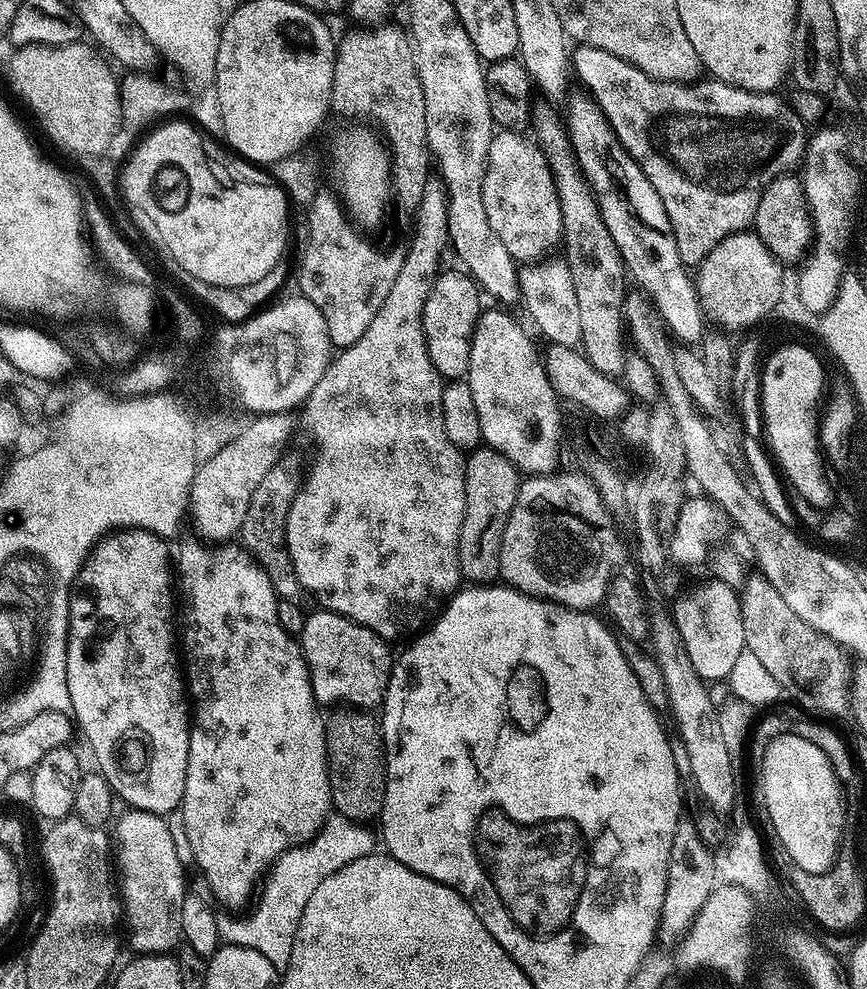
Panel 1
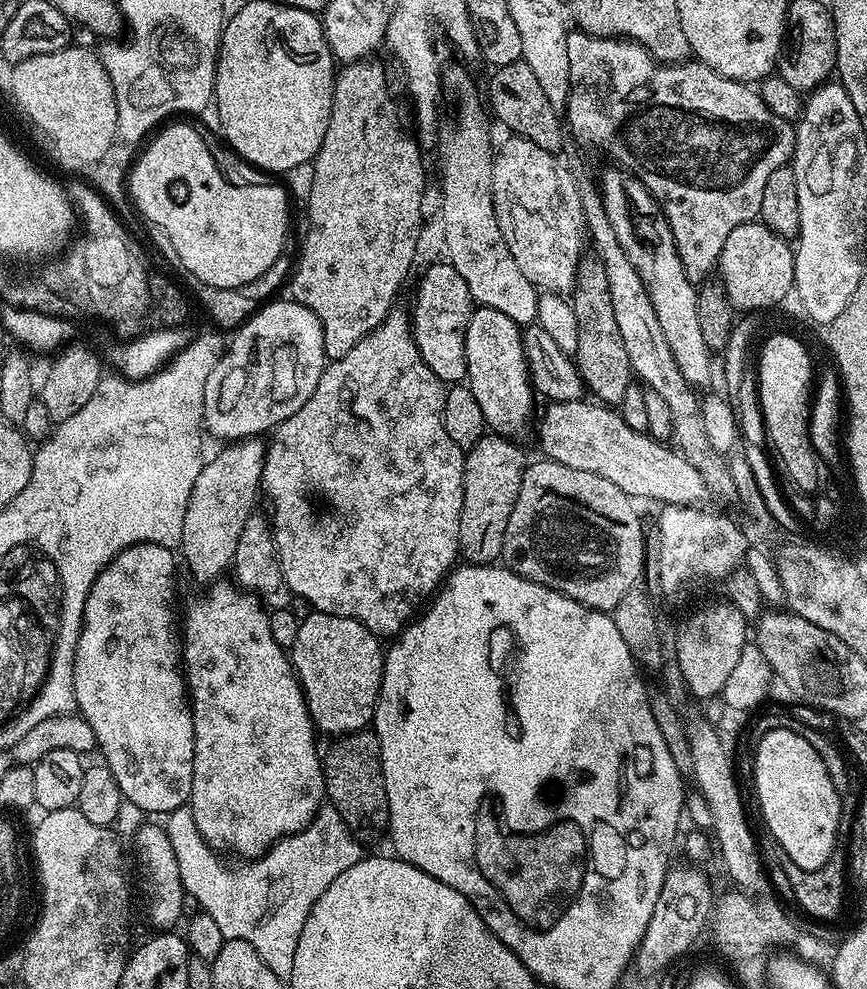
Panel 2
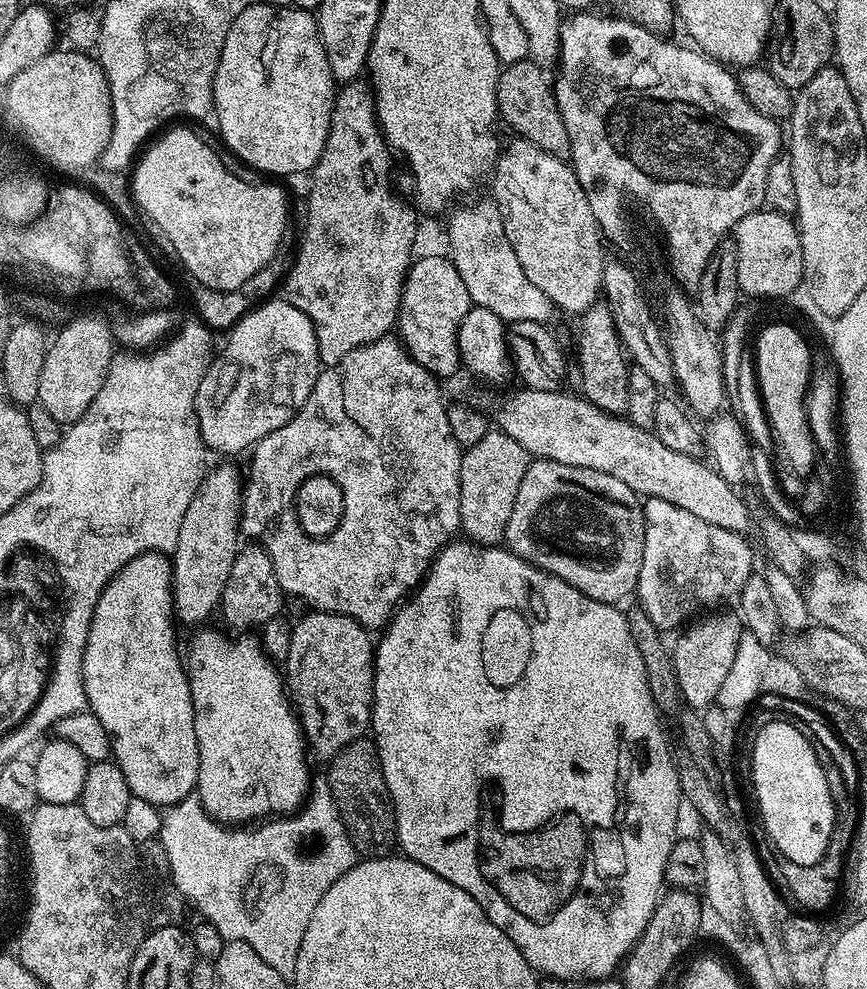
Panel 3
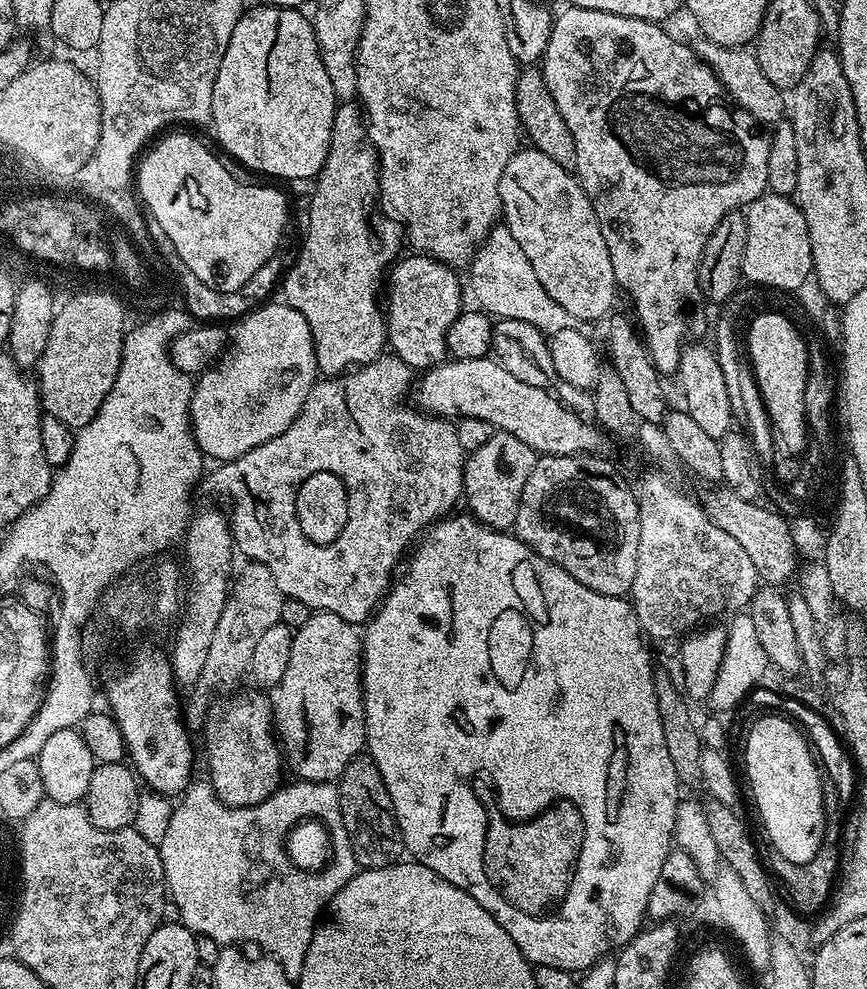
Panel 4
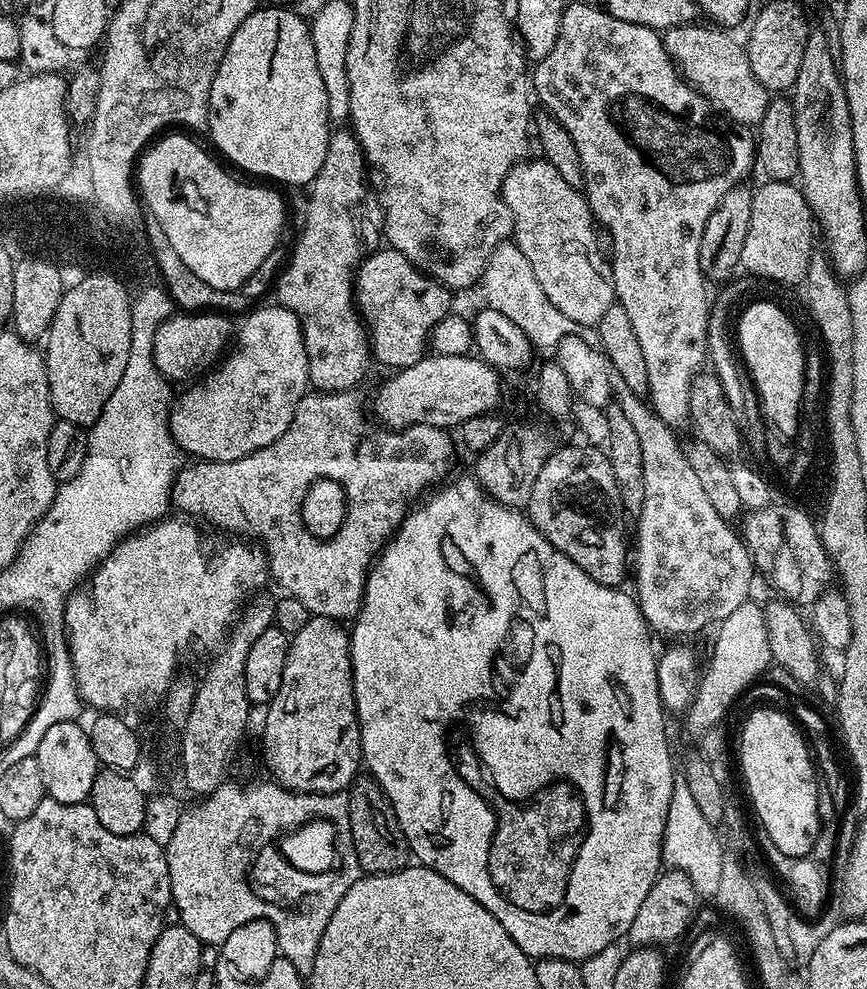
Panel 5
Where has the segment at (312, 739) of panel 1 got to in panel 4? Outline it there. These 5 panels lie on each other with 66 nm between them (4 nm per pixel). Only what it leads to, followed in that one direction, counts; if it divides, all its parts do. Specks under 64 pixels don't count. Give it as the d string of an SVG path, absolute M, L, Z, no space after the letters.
M255 691L245 696L229 695L228 704L222 705L217 712L215 709L202 728L208 750L207 779L217 798L231 808L254 806L270 798L281 787L280 775L286 772L282 748L274 735L269 697L263 691Z

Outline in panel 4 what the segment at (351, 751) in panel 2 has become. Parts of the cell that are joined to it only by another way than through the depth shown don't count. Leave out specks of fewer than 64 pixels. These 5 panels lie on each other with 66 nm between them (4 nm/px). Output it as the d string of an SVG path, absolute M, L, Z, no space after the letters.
M367 754L355 756L341 774L338 787L342 822L352 843L357 865L365 869L401 863L406 852L404 839L396 821L396 811L390 802L390 790L386 790L386 782L372 757Z

